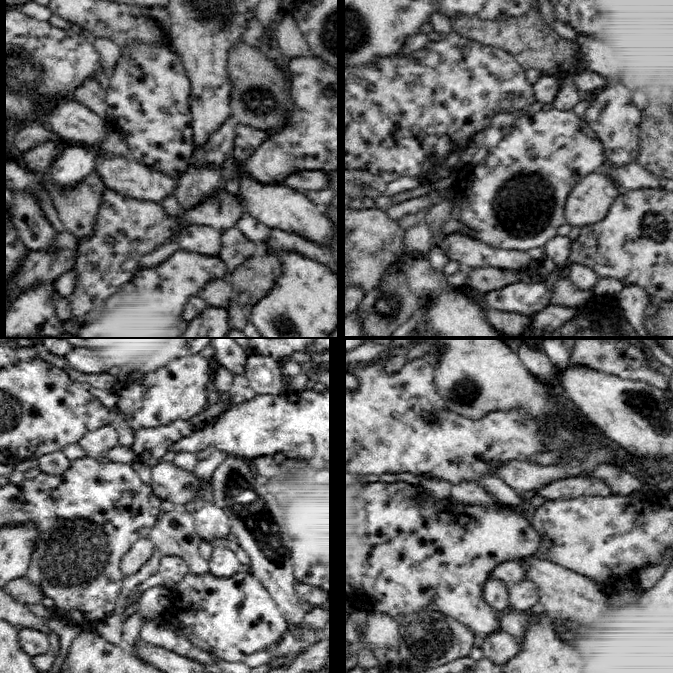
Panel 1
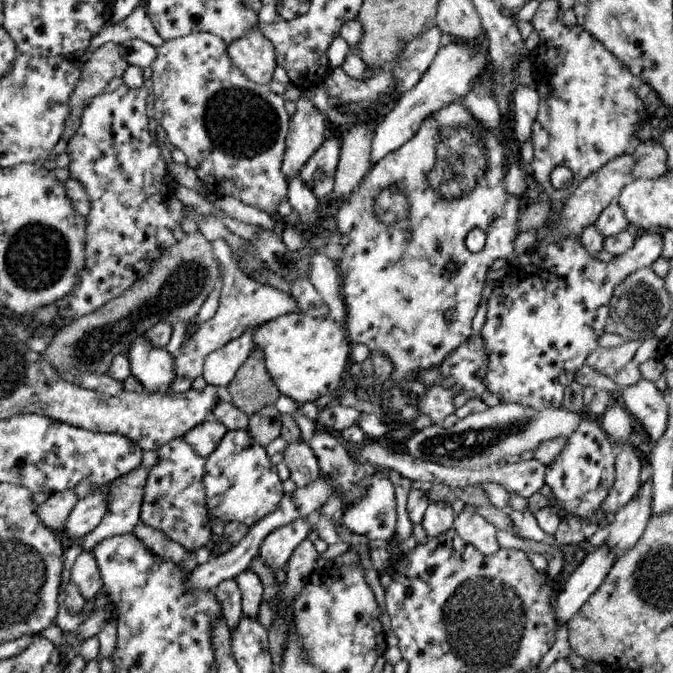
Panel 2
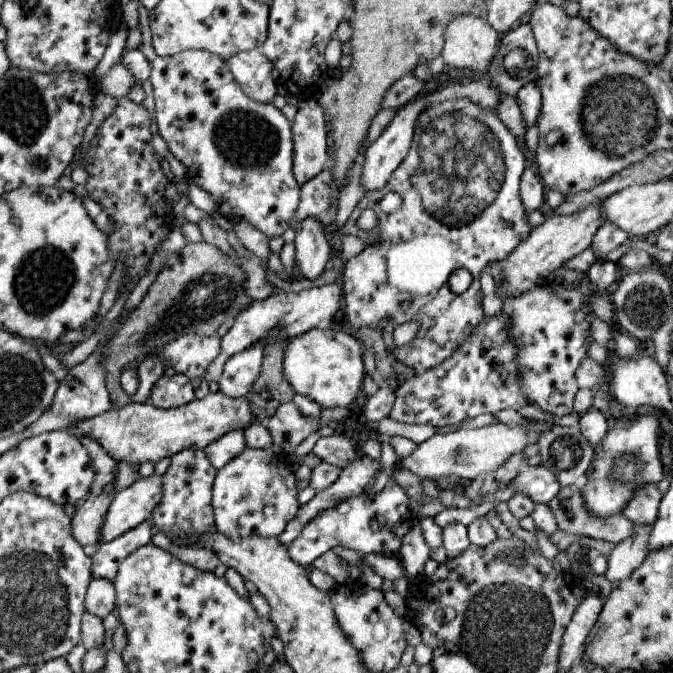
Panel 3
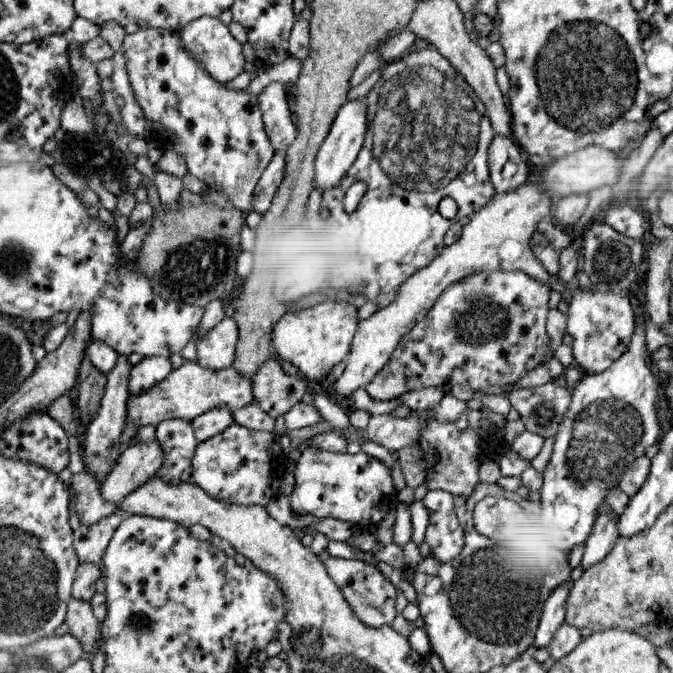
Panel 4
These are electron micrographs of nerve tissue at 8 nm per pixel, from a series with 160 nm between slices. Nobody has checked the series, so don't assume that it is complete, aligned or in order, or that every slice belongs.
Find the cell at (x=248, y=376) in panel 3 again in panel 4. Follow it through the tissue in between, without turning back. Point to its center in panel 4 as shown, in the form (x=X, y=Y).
(x=216, y=349)

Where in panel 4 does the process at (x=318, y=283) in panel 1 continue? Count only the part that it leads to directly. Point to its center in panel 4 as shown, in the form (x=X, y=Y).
(x=313, y=340)

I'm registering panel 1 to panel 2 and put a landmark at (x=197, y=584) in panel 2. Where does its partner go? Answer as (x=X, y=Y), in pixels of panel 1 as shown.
(x=60, y=266)

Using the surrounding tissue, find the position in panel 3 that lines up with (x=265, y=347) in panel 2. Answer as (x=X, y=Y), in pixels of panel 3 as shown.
(x=274, y=361)

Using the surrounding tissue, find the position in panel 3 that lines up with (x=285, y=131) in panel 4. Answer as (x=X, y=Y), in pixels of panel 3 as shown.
(x=318, y=161)

